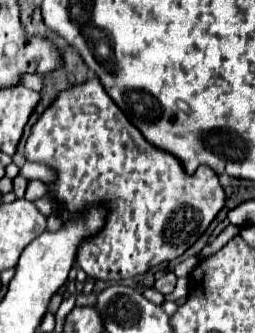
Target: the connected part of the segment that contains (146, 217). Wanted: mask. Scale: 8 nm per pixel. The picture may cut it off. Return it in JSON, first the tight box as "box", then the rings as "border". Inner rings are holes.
{"box":[25,77,225,279],"border":[[[97,77],[57,93],[55,101],[31,127],[31,135],[25,143],[25,161],[43,163],[57,171],[57,181],[47,185],[47,193],[57,199],[71,217],[83,217],[87,207],[101,205],[107,209],[103,229],[85,239],[77,249],[77,265],[93,279],[129,279],[163,261],[183,255],[187,247],[205,233],[225,205],[225,191],[219,185],[217,173],[201,165],[193,175],[187,175],[183,163],[175,155],[153,147],[141,131],[131,125],[125,113],[113,103],[113,99],[109,99]]]}

